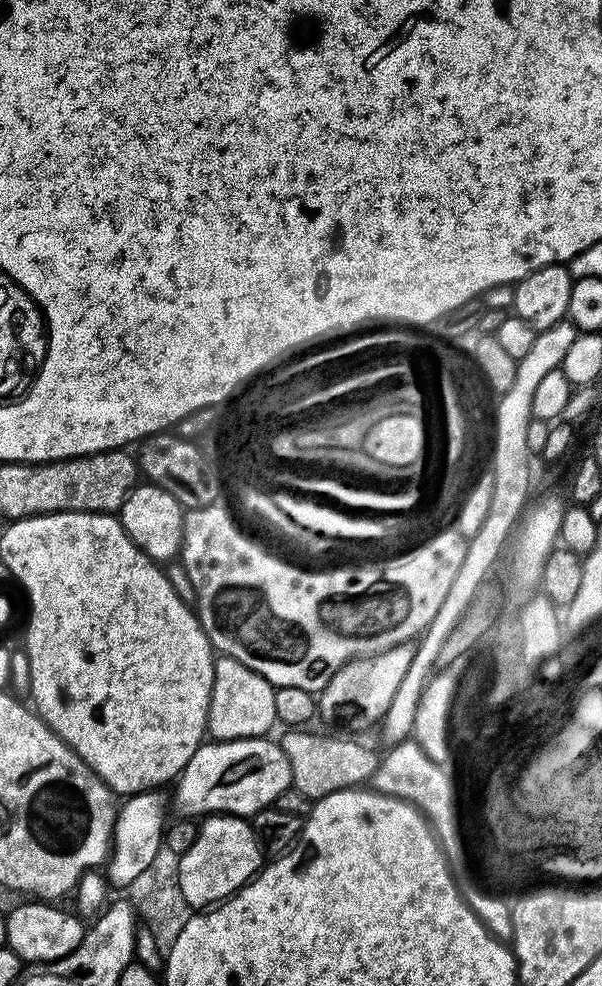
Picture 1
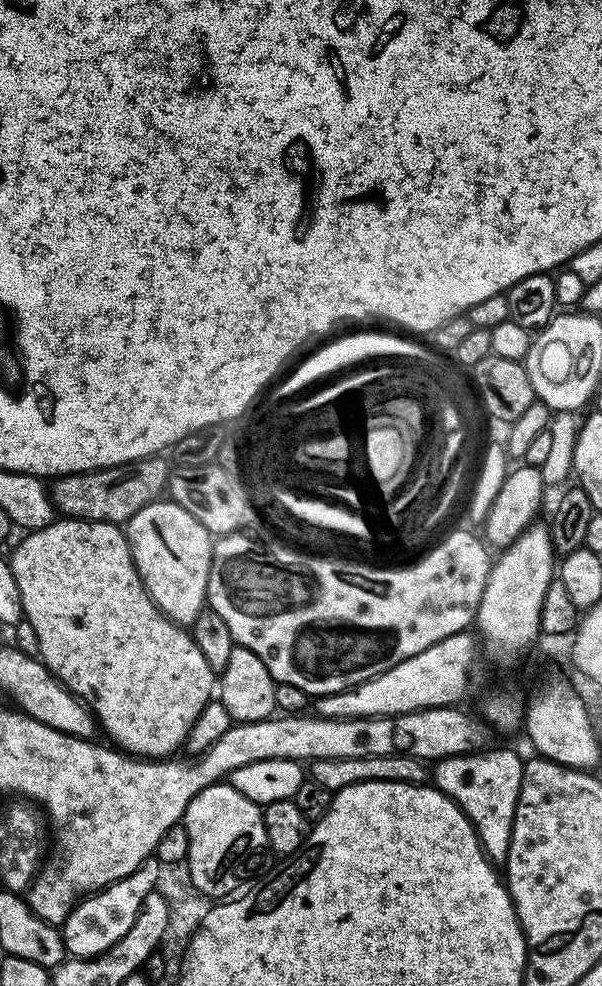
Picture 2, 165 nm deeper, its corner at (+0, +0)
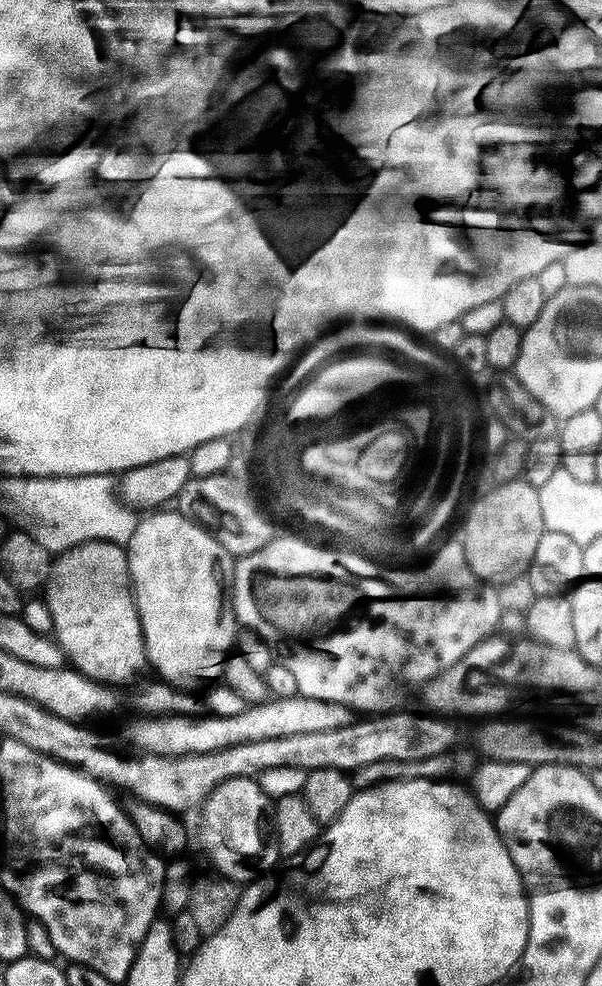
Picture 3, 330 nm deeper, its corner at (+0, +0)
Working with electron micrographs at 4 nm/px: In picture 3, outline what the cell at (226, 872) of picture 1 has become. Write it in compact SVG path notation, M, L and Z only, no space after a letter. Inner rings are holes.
M232 777L213 788L211 794L205 798L200 815L200 844L208 855L208 860L213 864L215 871L225 880L237 882L251 882L266 872L272 871L281 859L278 850L276 827L272 821L273 801L260 789L259 783L253 777Z

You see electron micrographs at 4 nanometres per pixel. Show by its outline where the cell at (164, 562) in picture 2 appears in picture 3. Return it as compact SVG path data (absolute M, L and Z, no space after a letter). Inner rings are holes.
M156 510L145 516L148 517L137 523L126 545L128 574L140 615L144 652L148 655L150 668L164 683L181 690L200 690L196 688L203 689L209 682L223 677L224 663L228 661L238 635L236 613L226 610L226 590L232 586L234 560L202 525L186 519L179 511Z

